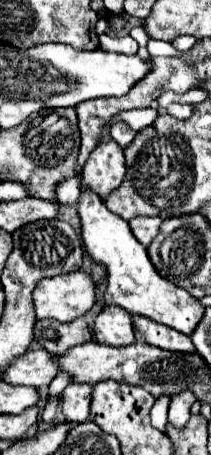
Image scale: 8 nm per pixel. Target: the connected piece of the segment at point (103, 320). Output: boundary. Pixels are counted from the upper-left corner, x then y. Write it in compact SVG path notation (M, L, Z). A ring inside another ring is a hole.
M103 307L95 317L93 339L103 345L131 345L135 343L135 329L131 315L119 307Z

